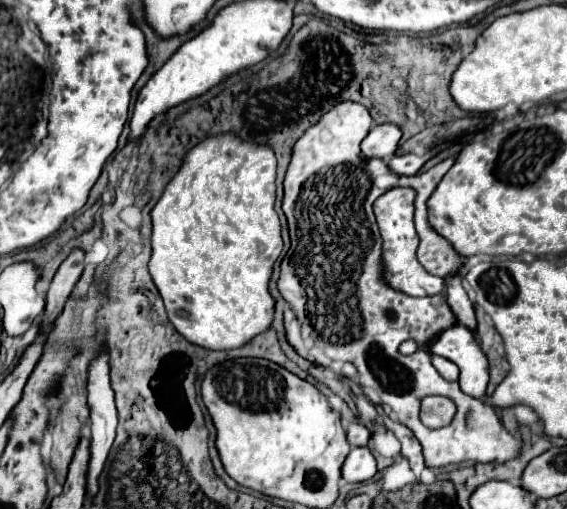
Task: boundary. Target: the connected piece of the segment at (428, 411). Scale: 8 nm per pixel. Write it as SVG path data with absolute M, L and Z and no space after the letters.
M425 397L421 403L421 421L427 427L443 427L455 417L455 403L449 397Z

